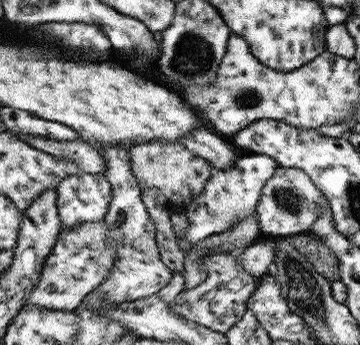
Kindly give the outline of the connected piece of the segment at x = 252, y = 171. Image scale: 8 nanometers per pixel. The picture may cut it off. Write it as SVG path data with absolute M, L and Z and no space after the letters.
M252 154L237 155L229 170L213 169L206 189L189 202L186 217L188 218L185 236L181 238L181 250L189 249L193 243L199 243L215 234L230 230L237 223L246 219L256 210L257 203L262 197L263 187L277 173L278 162L269 155Z

